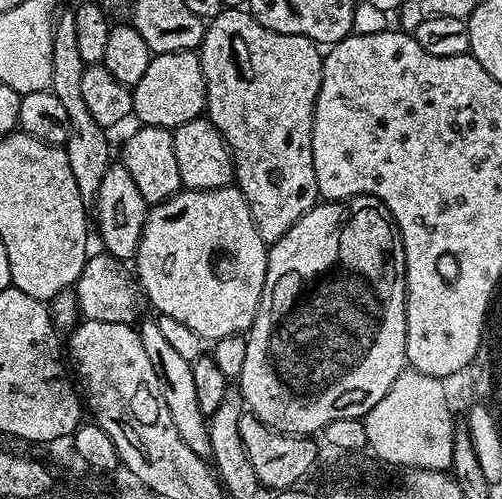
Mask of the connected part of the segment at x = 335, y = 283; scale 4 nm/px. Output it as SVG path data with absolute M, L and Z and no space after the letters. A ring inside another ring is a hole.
M351 197L348 201L321 200L298 223L282 235L268 251L266 283L251 329L246 334L246 360L238 378L238 392L247 412L280 433L316 435L335 420L363 419L372 407L391 389L398 375L406 369L406 259L396 221L388 208L376 197Z

